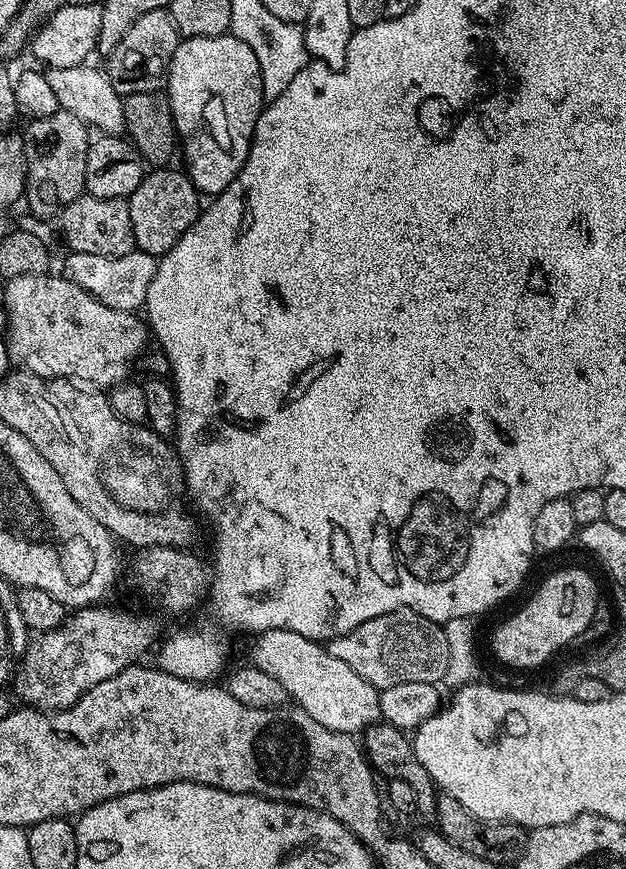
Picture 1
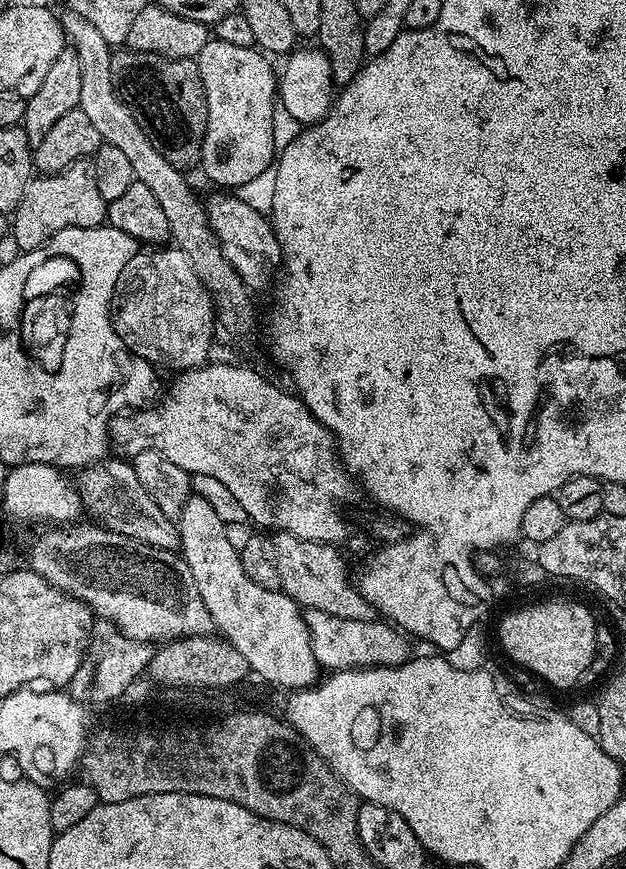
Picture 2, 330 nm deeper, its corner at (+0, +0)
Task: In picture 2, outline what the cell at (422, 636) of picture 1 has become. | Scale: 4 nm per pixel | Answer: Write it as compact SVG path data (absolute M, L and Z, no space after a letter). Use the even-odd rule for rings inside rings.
M305 608L303 613L310 634L310 646L314 650L316 663L321 669L381 668L382 666L398 666L410 659L409 637L383 619L338 618L334 614L325 614L323 610L313 608Z

